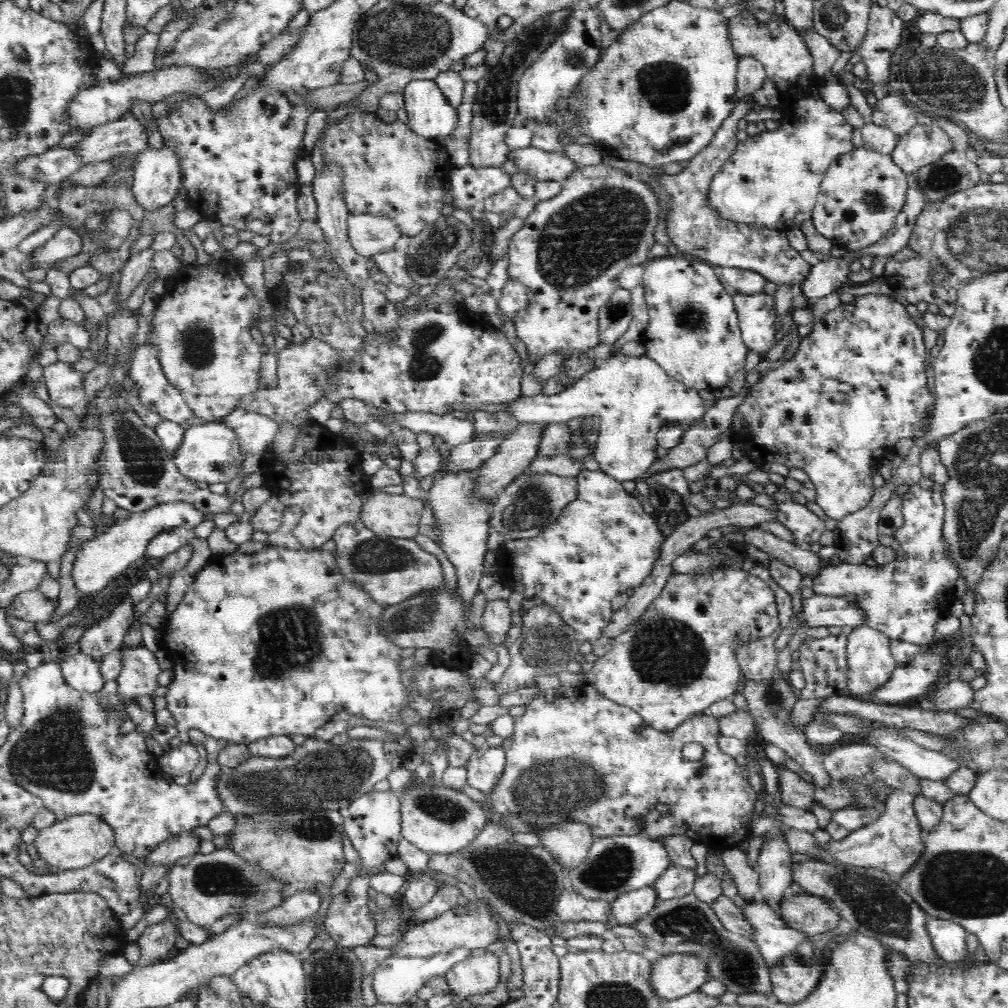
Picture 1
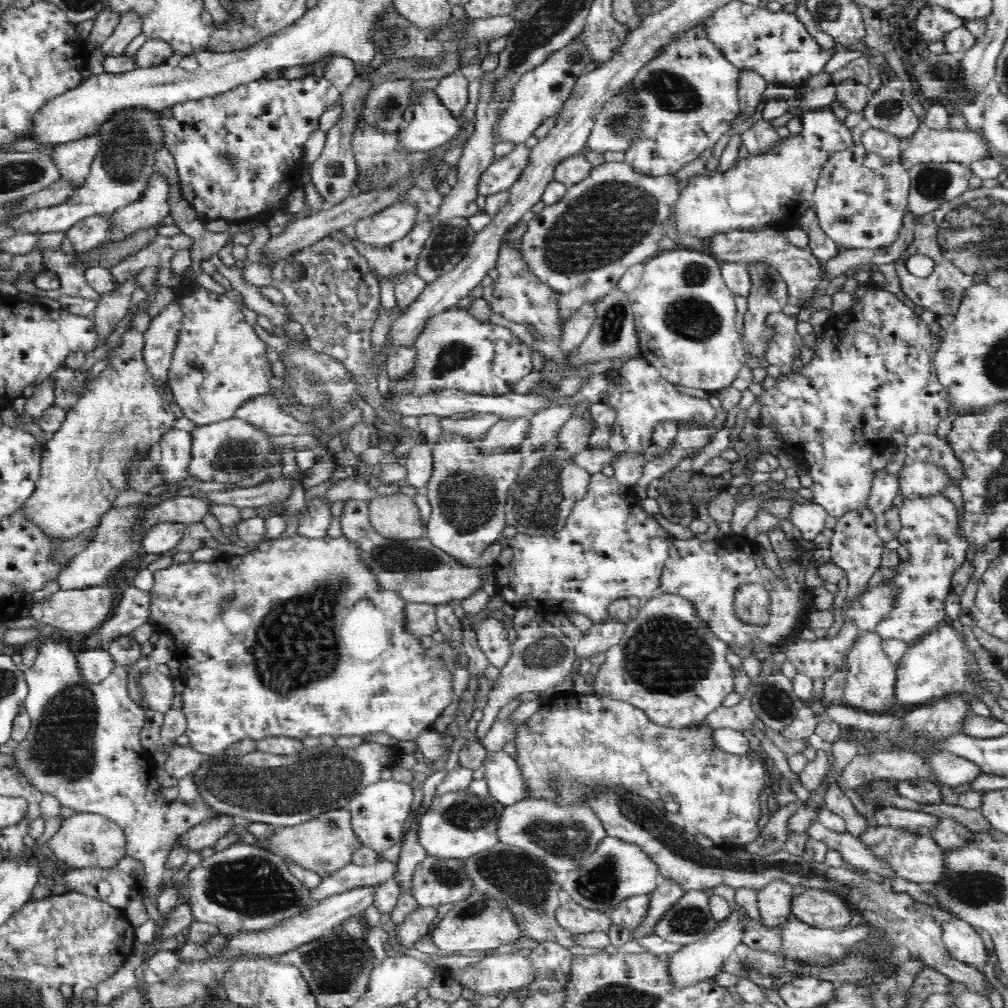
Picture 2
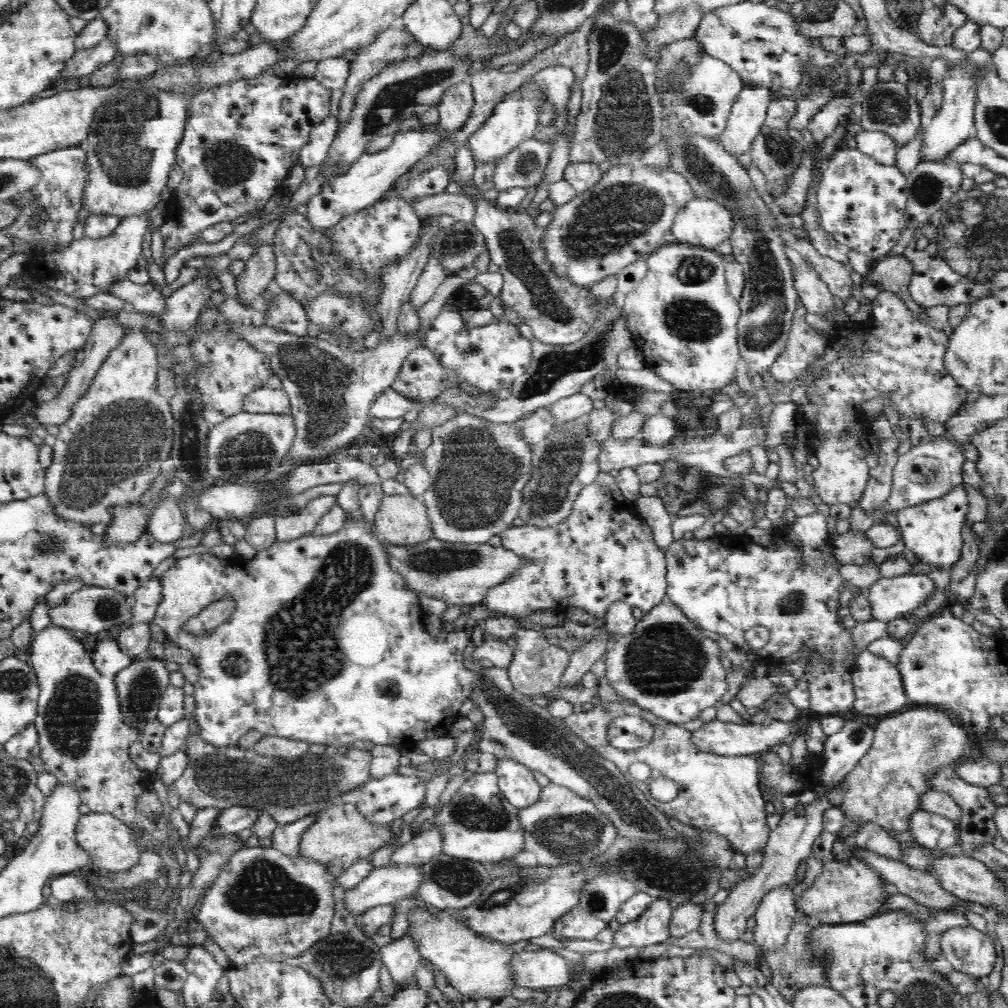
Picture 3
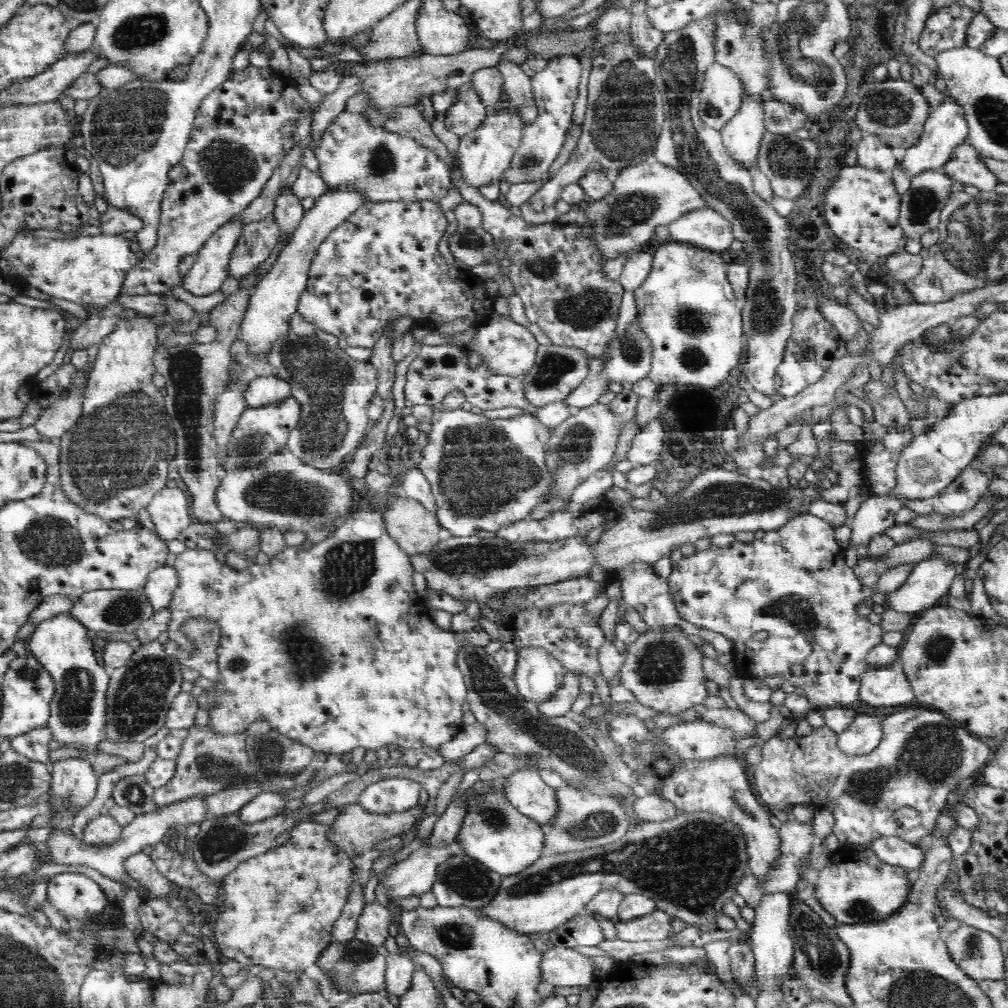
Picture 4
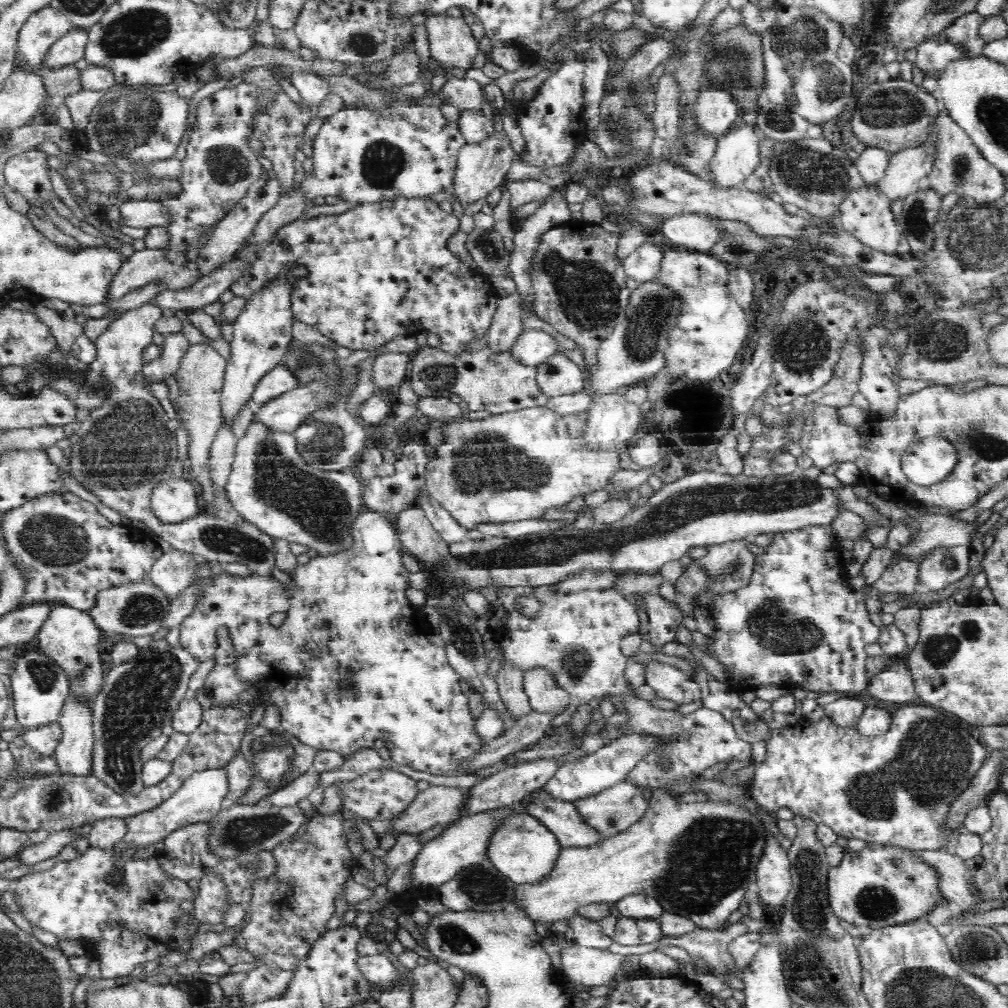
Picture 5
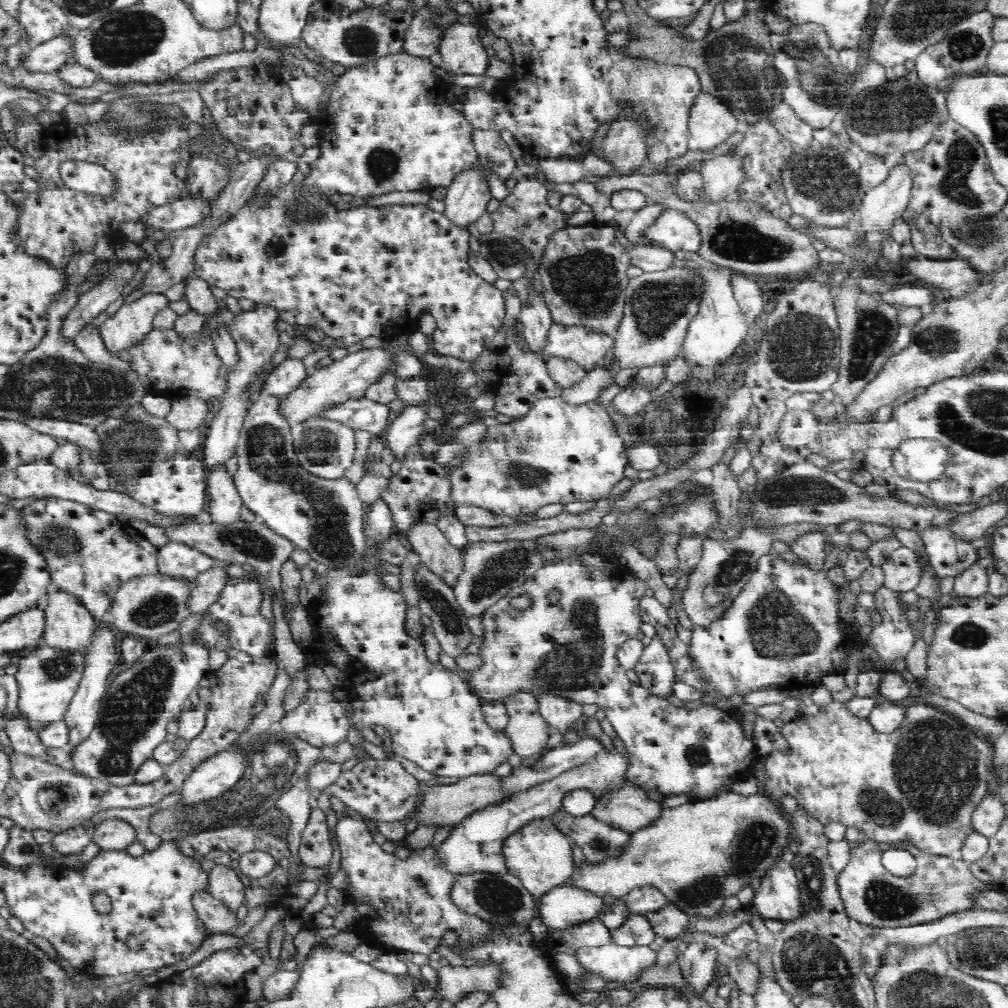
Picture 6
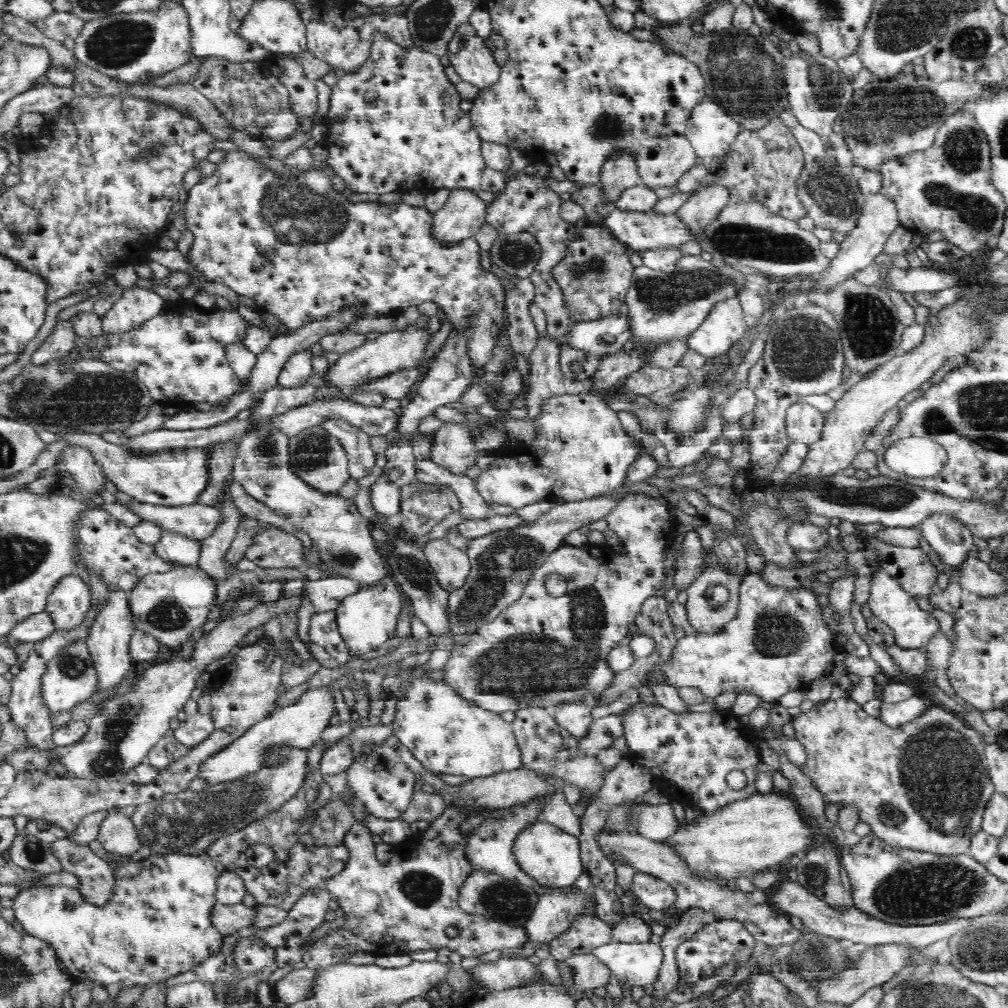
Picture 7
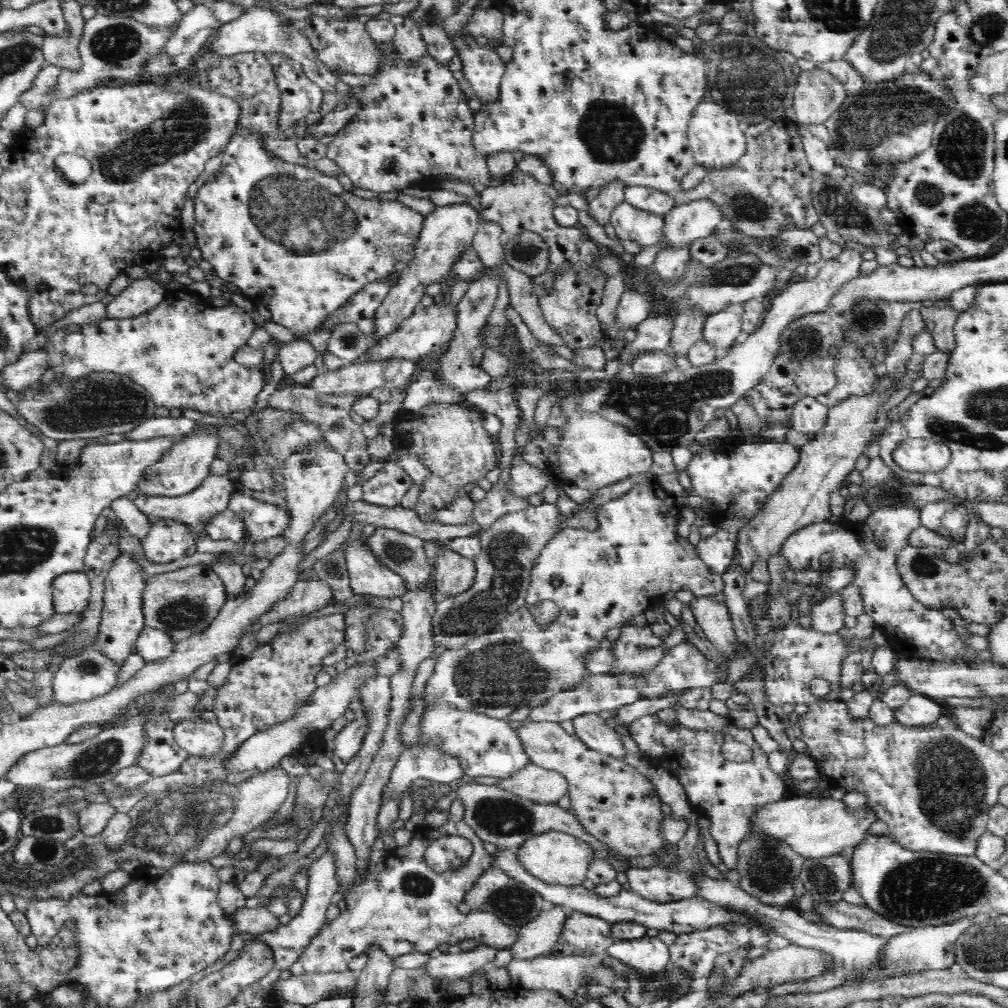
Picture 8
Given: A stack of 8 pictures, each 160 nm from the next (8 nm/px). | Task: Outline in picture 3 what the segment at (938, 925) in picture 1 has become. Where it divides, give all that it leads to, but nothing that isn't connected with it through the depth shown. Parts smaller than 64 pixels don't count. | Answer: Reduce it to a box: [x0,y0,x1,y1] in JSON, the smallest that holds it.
[941,923,999,979]

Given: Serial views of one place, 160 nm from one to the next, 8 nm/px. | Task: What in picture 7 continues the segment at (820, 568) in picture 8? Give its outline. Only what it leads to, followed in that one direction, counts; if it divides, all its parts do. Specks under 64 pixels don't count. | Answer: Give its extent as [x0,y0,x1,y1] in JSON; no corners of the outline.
[786,522,942,649]

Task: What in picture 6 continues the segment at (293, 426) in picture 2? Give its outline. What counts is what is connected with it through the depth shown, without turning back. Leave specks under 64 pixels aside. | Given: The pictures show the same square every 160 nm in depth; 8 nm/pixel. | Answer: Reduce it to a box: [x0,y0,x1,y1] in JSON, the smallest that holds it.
[264,358,308,396]

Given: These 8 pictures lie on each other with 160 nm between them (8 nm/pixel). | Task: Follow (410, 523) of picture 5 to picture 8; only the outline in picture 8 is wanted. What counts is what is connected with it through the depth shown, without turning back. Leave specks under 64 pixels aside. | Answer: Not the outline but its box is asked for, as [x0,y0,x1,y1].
[435,547,477,598]

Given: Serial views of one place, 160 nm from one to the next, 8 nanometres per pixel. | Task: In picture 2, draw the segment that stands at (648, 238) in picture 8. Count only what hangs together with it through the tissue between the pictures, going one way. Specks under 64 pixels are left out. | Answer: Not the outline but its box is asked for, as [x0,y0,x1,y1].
[675,104,855,240]

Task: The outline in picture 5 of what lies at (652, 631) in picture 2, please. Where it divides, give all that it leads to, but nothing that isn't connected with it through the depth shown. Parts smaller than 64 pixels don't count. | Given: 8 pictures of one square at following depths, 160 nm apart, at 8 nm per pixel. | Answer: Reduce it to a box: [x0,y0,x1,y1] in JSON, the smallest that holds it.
[644,662,701,705]

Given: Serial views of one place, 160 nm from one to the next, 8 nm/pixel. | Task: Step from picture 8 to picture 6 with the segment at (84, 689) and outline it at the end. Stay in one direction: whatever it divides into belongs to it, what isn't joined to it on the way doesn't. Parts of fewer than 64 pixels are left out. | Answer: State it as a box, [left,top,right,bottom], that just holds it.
[15,644,85,723]

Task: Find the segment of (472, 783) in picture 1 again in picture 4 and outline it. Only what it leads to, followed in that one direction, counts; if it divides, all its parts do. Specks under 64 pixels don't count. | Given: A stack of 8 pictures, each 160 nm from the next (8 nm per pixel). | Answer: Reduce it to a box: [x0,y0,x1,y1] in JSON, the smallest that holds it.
[504,768,561,827]

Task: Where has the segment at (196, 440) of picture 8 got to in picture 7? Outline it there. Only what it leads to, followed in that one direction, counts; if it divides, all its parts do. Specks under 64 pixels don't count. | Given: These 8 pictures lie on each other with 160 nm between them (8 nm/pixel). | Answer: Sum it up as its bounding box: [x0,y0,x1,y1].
[60,433,208,506]

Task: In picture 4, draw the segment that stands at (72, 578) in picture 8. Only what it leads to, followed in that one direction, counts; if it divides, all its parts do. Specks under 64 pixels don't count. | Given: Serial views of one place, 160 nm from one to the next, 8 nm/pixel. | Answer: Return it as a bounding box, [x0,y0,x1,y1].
[28,612,110,752]

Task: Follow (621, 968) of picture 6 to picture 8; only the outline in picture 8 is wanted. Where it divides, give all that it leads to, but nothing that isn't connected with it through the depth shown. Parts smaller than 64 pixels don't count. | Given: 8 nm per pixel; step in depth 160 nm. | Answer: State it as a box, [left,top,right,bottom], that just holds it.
[606,936,670,975]

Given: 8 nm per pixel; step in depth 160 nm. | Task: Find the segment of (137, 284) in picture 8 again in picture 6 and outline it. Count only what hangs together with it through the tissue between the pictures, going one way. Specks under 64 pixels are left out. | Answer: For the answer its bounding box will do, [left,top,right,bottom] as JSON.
[99,293,169,357]

